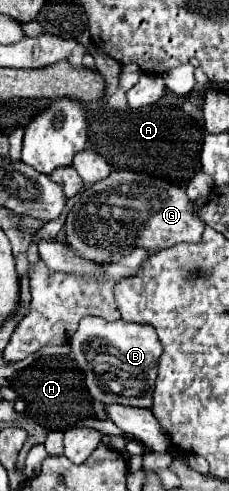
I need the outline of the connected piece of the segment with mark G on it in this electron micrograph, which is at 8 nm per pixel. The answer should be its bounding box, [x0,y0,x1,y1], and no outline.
[65,171,205,263]

